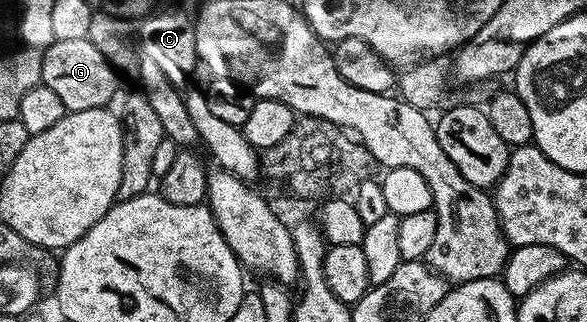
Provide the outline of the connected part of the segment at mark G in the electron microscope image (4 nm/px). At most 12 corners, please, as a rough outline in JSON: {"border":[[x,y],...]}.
{"border":[[84,40],[51,42],[41,85],[71,110],[109,107],[113,66]]}

